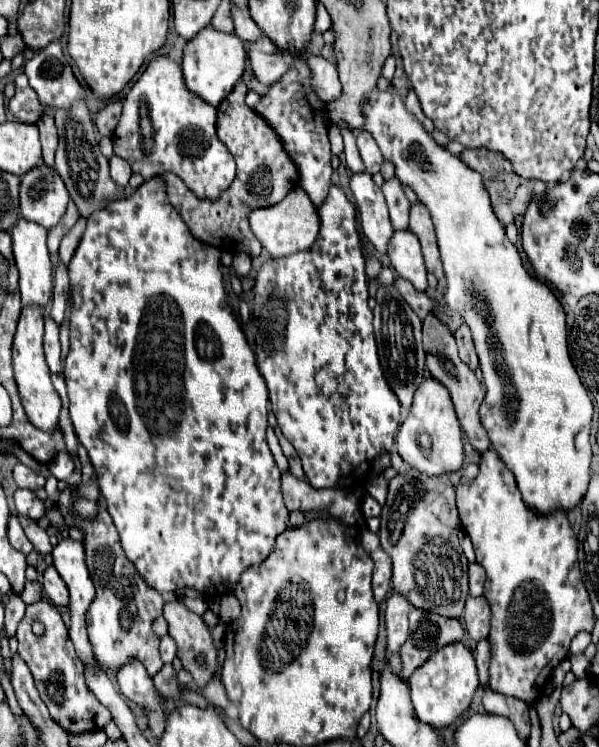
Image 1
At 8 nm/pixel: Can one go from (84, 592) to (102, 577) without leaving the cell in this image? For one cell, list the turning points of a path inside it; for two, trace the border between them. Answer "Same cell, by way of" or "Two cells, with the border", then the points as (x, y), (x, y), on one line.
Two cells, with the border (84, 542), (86, 564), (96, 587), (96, 597), (93, 603), (91, 603), (86, 616), (86, 632), (91, 647)

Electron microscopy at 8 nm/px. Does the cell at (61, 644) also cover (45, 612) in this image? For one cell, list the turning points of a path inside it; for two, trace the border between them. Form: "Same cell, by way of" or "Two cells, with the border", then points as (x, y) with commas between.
Same cell, by way of (50, 628)

